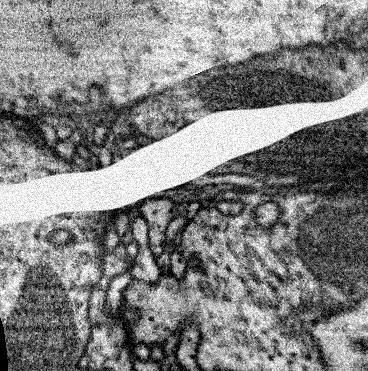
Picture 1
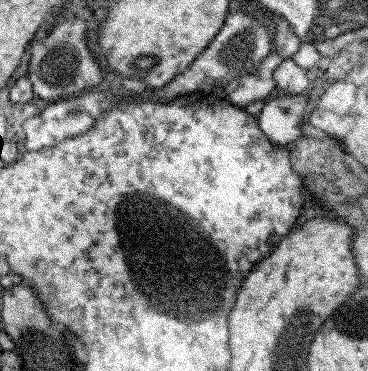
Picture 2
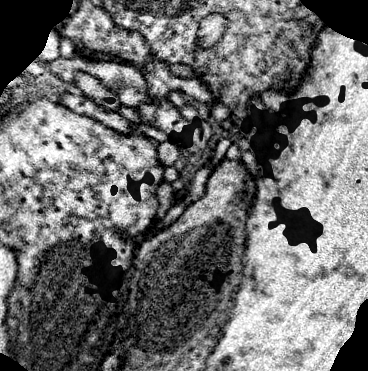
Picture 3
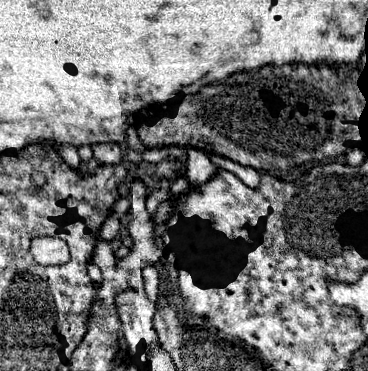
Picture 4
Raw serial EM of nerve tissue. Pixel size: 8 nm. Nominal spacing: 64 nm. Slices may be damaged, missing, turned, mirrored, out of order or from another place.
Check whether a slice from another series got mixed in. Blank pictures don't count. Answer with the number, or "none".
2

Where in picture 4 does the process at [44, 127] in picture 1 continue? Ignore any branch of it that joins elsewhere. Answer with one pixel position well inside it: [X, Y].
[69, 154]

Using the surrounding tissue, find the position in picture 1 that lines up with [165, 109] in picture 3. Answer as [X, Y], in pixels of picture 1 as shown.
[148, 247]

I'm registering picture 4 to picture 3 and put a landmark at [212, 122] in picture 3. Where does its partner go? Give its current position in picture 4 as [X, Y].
[121, 214]

